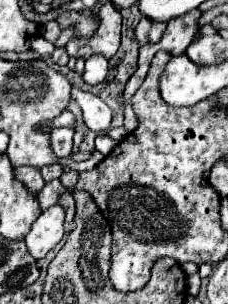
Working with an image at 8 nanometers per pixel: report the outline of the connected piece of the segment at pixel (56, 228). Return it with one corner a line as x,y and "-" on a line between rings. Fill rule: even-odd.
53,205
51,209
47,209
37,217
37,221
33,223
31,231
25,237
27,251
31,253
31,257
43,259
63,239
65,235
63,221
65,211
61,205

